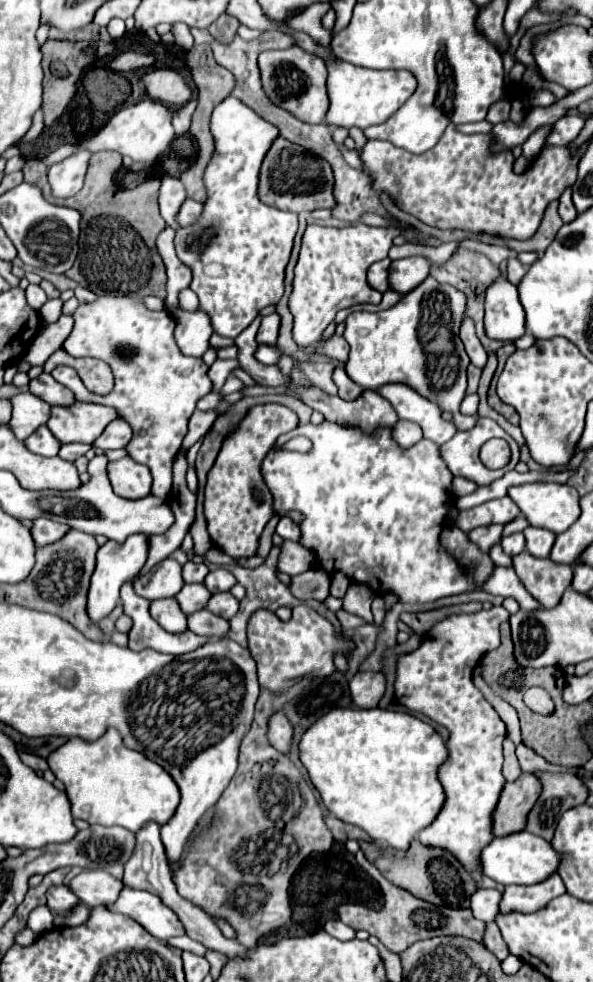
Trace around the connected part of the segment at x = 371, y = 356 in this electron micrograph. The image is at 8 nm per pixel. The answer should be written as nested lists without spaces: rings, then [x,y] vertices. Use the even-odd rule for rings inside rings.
[[[433,276],[403,296],[385,312],[355,312],[347,316],[345,340],[351,346],[347,360],[347,376],[363,390],[379,390],[385,384],[397,382],[417,390],[423,398],[437,402],[443,412],[457,414],[467,390],[469,356],[459,338],[459,326],[465,316],[465,294],[453,286],[439,284]],[[441,332],[447,332],[447,352],[443,352]],[[425,344],[439,348],[433,358],[427,358]]]

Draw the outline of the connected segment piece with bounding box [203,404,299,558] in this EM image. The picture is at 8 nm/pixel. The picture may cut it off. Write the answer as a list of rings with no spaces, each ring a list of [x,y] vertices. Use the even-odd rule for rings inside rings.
[[[259,404],[249,408],[249,414],[225,440],[217,454],[213,468],[207,474],[203,512],[207,520],[207,532],[215,548],[223,550],[231,558],[257,556],[259,538],[267,522],[277,516],[273,510],[273,496],[265,486],[261,474],[261,462],[269,450],[275,448],[277,436],[297,428],[299,418],[293,410],[283,404]],[[265,428],[265,430],[263,430]],[[273,436],[273,448],[271,448]],[[251,444],[251,446],[247,446]]]

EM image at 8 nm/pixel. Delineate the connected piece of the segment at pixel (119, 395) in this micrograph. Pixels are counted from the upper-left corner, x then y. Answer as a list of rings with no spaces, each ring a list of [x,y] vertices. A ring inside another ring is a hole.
[[[101,296],[91,304],[81,304],[75,310],[73,318],[75,318],[75,326],[73,326],[69,338],[65,340],[63,348],[71,356],[95,356],[95,358],[107,362],[113,368],[115,388],[105,396],[93,394],[93,392],[85,390],[85,384],[81,382],[79,374],[73,368],[55,368],[51,372],[53,378],[57,378],[57,382],[67,386],[75,394],[77,400],[111,406],[117,410],[117,414],[123,420],[129,422],[129,426],[133,428],[133,438],[125,446],[125,450],[135,462],[149,466],[149,470],[153,474],[151,494],[159,496],[159,498],[167,498],[169,490],[171,490],[171,464],[173,464],[173,458],[177,456],[177,452],[181,450],[181,442],[187,434],[187,420],[191,418],[197,400],[211,392],[211,380],[207,376],[209,368],[205,366],[205,362],[201,358],[189,358],[185,354],[181,354],[181,350],[177,348],[177,342],[173,338],[175,324],[173,324],[173,316],[169,312],[165,312],[165,310],[151,312],[139,300],[131,300],[127,296],[123,296],[123,298]]]

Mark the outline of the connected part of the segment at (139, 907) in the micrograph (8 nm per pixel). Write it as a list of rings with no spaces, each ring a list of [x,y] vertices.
[[[123,888],[121,898],[107,908],[115,910],[119,914],[131,916],[151,936],[155,936],[159,940],[167,942],[169,938],[185,936],[183,922],[155,894],[149,894],[149,892],[143,892],[143,890],[133,890],[133,888]]]

